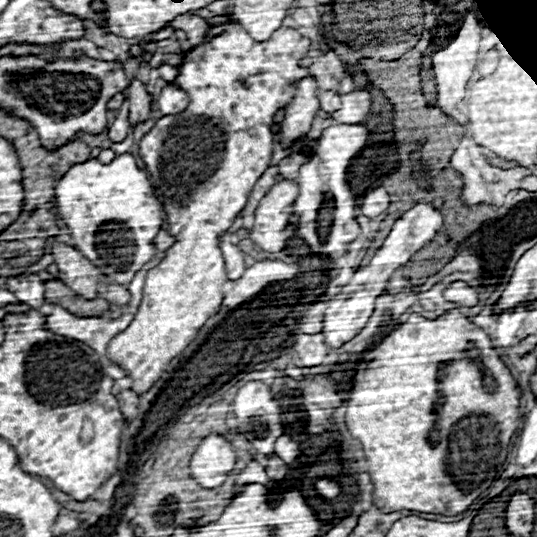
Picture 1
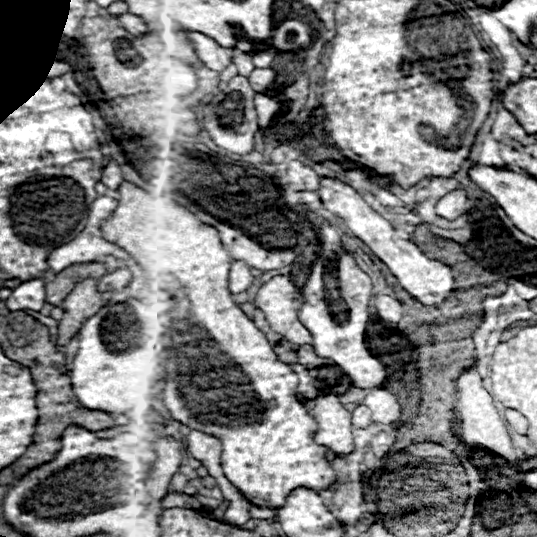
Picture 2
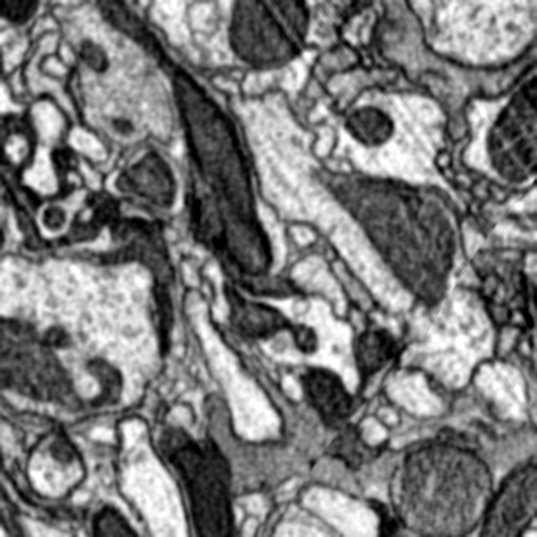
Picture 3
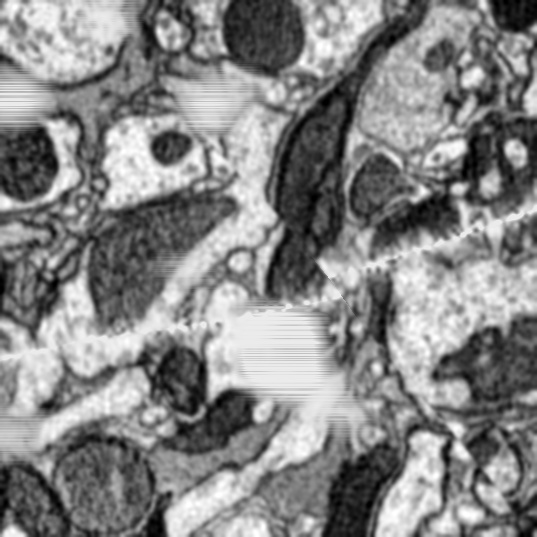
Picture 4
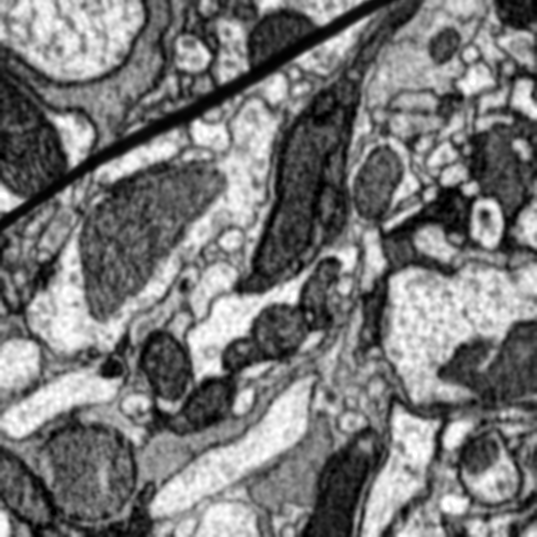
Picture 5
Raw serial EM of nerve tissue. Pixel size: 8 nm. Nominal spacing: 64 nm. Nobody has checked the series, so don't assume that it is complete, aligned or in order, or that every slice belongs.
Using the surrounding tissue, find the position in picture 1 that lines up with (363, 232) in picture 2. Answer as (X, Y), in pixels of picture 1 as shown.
(365, 280)

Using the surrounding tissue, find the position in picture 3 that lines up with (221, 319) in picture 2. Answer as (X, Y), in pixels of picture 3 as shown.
(345, 226)

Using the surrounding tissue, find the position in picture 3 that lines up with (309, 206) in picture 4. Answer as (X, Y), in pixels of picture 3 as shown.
(222, 201)

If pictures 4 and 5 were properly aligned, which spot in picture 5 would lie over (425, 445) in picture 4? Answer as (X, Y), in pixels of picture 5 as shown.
(410, 435)

